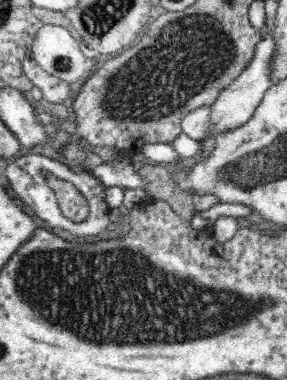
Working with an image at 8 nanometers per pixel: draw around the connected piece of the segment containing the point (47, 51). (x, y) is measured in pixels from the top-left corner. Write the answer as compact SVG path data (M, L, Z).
M43 24L31 41L29 55L43 68L45 73L68 84L83 77L86 71L91 71L91 61L85 57L79 48L79 42L71 35L67 28Z

